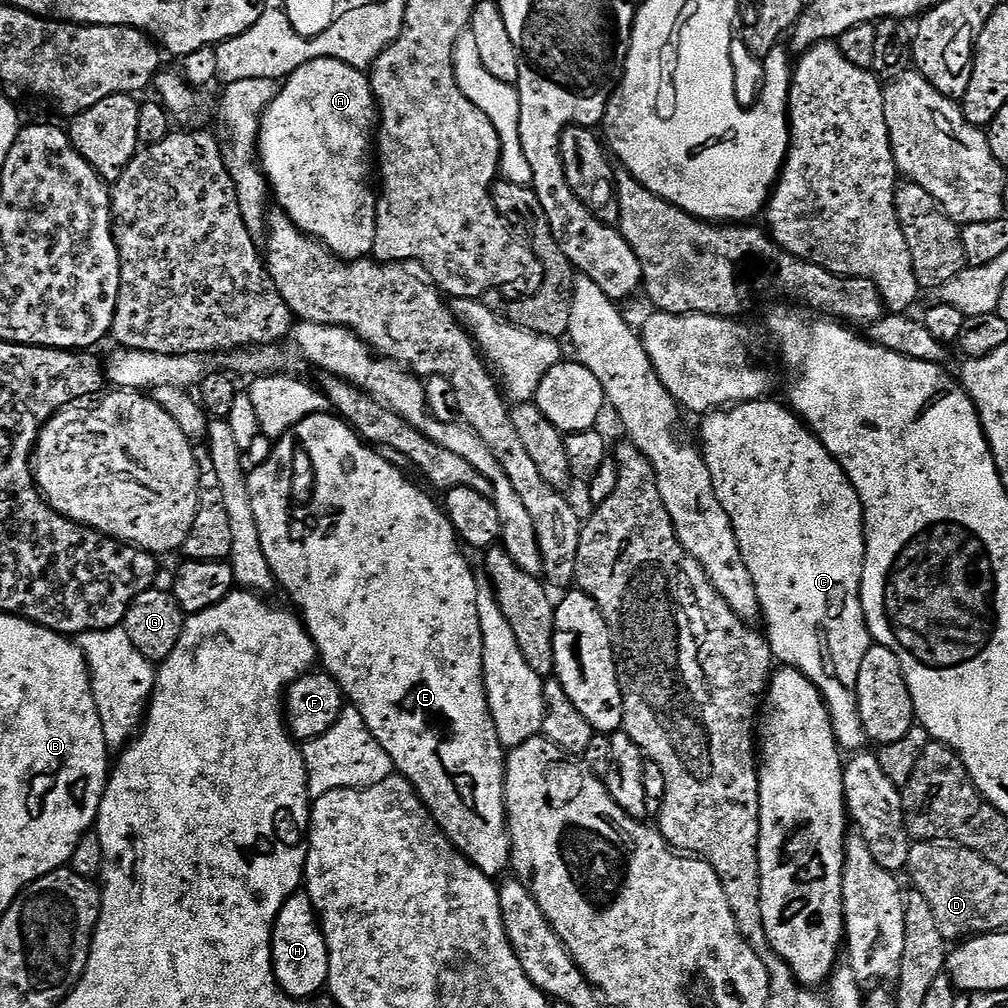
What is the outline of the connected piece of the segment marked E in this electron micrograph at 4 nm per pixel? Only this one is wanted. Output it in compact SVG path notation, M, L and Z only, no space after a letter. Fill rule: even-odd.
M330 412L312 413L298 425L298 432L300 432L300 440L304 443L305 450L313 452L312 464L316 467L316 474L314 473L314 505L316 504L316 512L320 516L310 517L305 524L294 524L290 523L289 520L280 520L278 517L270 515L269 510L265 508L260 508L255 511L255 522L259 532L260 544L266 562L269 563L269 570L276 579L277 585L279 585L282 590L284 587L285 594L292 599L293 605L291 604L291 607L298 613L299 619L302 621L304 627L307 628L308 635L312 638L312 643L315 644L316 655L319 663L321 665L324 663L324 665L322 665L323 671L327 673L327 675L333 676L340 687L341 692L344 693L347 703L351 705L351 707L356 710L357 714L360 715L361 719L364 720L370 734L382 746L382 750L386 750L386 754L390 754L395 771L412 783L416 795L420 797L425 808L428 809L428 815L439 824L440 831L452 841L456 851L464 853L464 856L469 860L470 864L473 864L476 868L480 868L489 878L496 878L496 875L498 875L503 868L507 869L510 864L510 841L506 835L506 813L504 811L504 766L502 763L502 748L494 739L493 733L490 731L487 697L484 694L484 635L480 629L480 618L476 615L476 594L478 591L478 585L476 585L475 578L472 577L471 570L468 569L467 562L464 561L463 554L460 553L461 545L458 543L458 537L456 533L452 531L448 519L443 511L438 507L437 501L435 504L426 493L419 492L419 490L403 476L405 473L391 464L389 460L377 451L375 447L369 446L365 443L365 441L354 431L351 424L337 418Z

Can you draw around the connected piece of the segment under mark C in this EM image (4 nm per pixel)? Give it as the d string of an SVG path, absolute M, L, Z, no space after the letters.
M765 398L751 400L748 404L737 404L727 410L707 413L703 417L704 425L700 428L700 440L704 443L702 455L710 470L714 494L732 523L741 562L746 566L752 579L757 602L760 603L760 616L762 621L764 620L765 626L768 627L766 639L773 657L781 665L797 668L820 692L820 695L824 697L828 714L832 718L832 729L836 735L837 745L845 753L855 754L861 751L866 744L864 727L856 705L858 666L862 664L866 650L874 643L874 638L868 633L868 627L864 624L864 611L860 606L860 570L864 564L864 511L861 510L858 494L852 483L848 481L848 475L842 470L840 463L825 450L820 439L811 432L807 424L792 411L791 407L781 404L775 404L772 398Z

